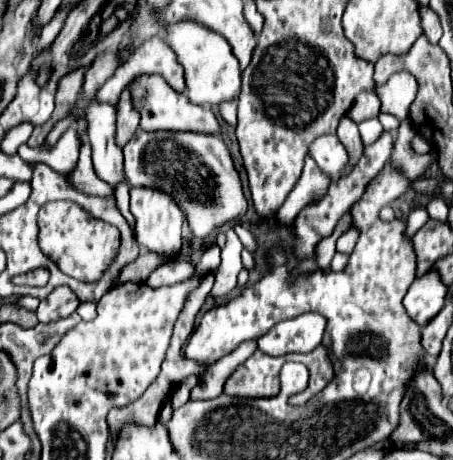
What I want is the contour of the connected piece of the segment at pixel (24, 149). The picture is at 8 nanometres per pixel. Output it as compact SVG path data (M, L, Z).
M71 125L63 135L61 139L55 143L53 149L49 147L35 147L31 149L29 145L21 145L17 155L27 161L27 163L47 163L49 167L53 167L55 171L63 171L67 173L69 167L75 167L77 165L77 159L79 159L79 135L77 135L77 127Z

